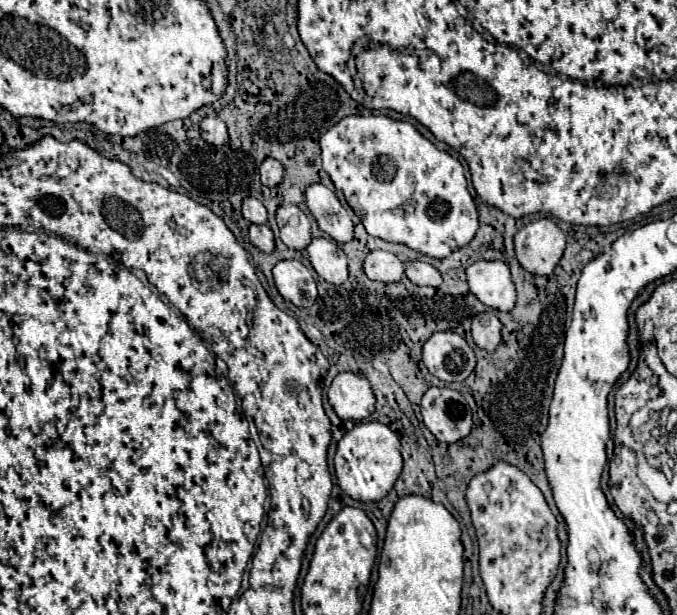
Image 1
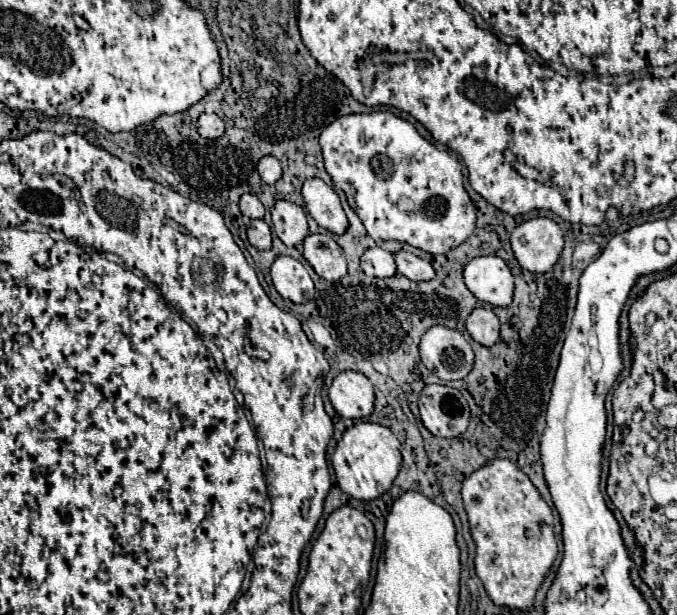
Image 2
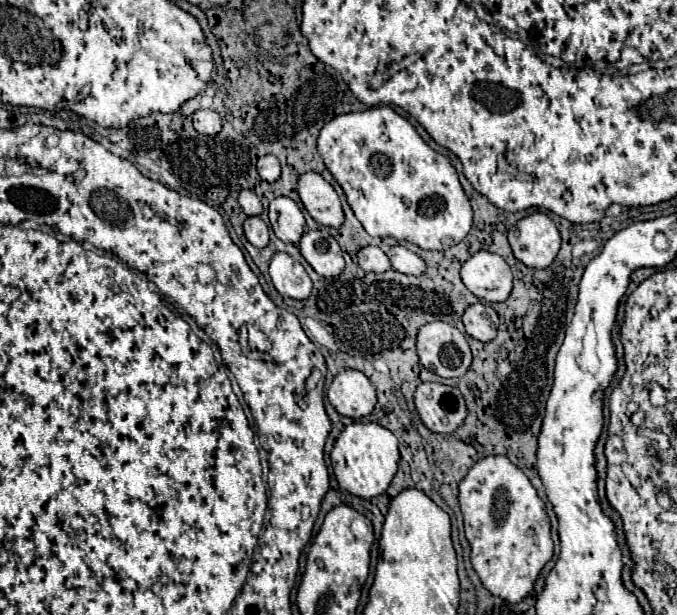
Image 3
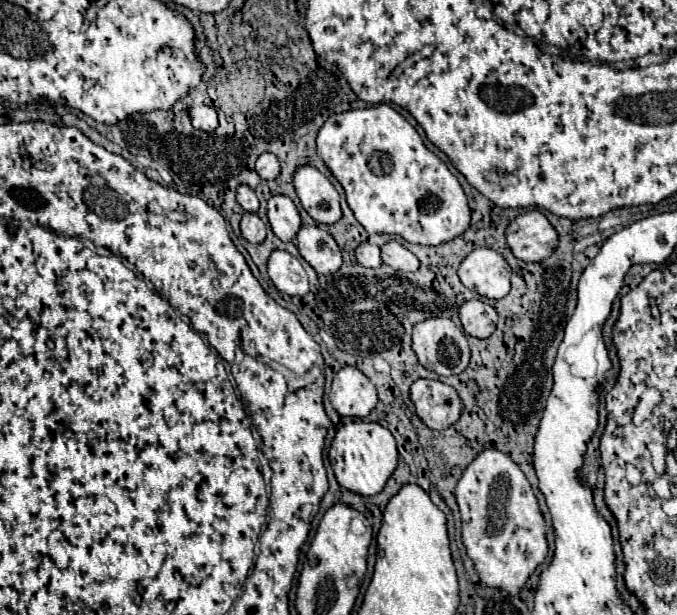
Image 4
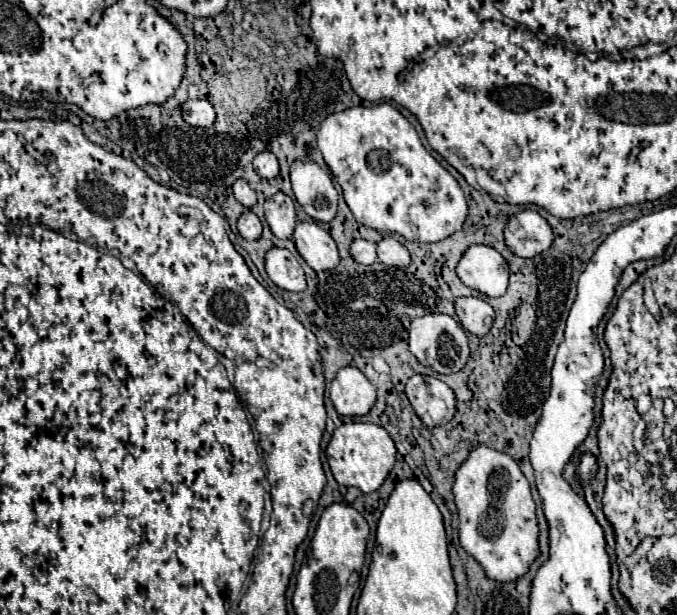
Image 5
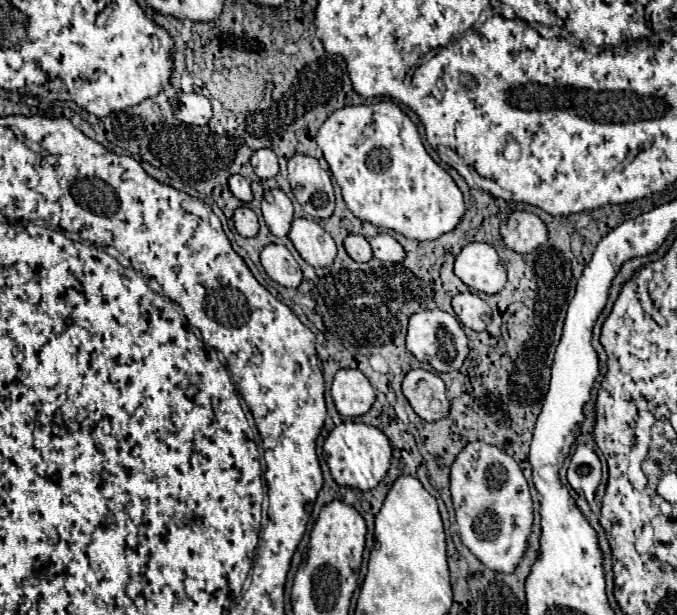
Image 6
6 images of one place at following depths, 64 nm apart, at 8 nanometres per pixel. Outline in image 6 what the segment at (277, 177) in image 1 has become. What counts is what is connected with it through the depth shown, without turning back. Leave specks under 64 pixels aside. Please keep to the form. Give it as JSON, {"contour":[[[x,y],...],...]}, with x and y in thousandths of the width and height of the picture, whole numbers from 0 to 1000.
{"contour":[[[387,241],[387,244],[378,244],[375,250],[372,250],[372,273],[375,273],[375,280],[387,289],[387,293],[393,293],[393,289],[405,289],[408,283],[411,283],[411,257],[408,257],[408,250],[402,247],[402,244],[396,244],[396,241]]]}

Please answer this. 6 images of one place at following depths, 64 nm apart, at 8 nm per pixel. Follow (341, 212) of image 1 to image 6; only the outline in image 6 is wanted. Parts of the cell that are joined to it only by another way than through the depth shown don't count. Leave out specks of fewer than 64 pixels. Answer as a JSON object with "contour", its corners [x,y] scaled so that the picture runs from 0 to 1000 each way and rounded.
{"contour":[[[431,254],[425,260],[425,293],[431,312],[452,348],[464,354],[487,354],[493,345],[493,306],[487,283],[473,273],[467,257]]]}

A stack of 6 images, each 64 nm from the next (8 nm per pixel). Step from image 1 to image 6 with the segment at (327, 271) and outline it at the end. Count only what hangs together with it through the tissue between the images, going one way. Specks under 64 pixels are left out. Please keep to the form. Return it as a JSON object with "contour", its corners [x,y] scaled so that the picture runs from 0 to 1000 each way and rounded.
{"contour":[[[437,354],[425,380],[440,413],[461,433],[479,436],[487,433],[496,420],[496,397],[490,384],[467,361],[452,354]]]}

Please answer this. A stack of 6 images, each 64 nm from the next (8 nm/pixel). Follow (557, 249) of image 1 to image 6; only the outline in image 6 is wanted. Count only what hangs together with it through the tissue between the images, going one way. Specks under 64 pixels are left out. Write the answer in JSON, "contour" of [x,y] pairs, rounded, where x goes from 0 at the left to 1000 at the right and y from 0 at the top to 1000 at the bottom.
{"contour":[[[756,345],[739,367],[744,397],[765,410],[780,413],[809,393],[806,364],[786,345]]]}

